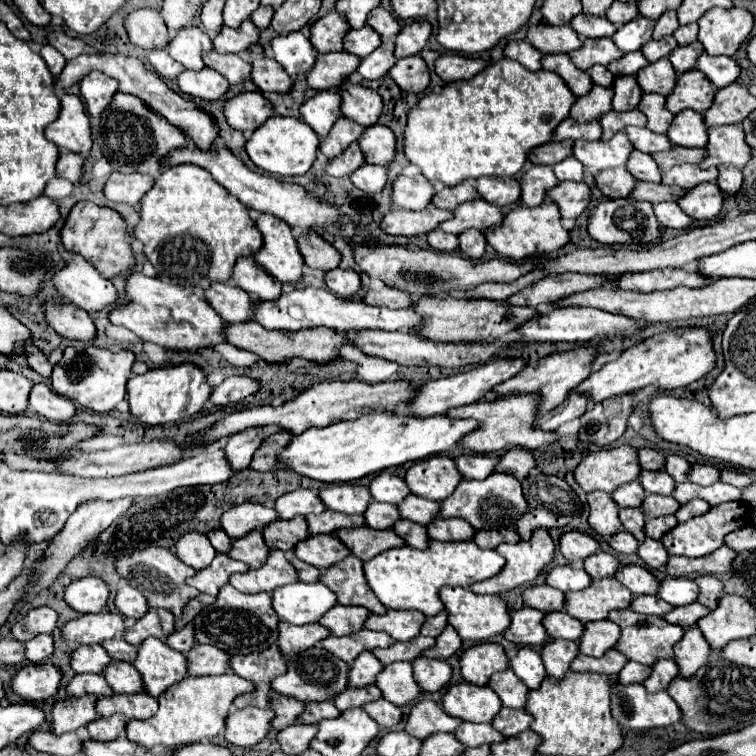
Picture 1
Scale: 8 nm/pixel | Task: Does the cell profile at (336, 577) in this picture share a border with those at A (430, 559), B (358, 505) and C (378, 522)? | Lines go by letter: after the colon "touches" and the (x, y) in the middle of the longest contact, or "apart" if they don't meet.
A: touches (371, 588)
B: apart
C: apart

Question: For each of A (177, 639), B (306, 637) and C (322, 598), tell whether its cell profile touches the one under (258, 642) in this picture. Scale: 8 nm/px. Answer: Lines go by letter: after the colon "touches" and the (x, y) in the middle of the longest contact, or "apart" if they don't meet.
A: touches (194, 632)
B: touches (277, 632)
C: touches (273, 608)

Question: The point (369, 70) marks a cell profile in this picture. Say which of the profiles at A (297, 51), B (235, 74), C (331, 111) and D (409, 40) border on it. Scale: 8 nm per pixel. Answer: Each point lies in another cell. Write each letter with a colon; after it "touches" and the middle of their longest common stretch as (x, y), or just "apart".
A: apart
B: apart
C: apart
D: touches (393, 49)

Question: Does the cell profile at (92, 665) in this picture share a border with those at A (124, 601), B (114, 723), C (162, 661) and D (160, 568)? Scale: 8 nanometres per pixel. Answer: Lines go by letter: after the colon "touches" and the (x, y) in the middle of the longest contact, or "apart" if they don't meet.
A: apart
B: apart
C: apart
D: apart

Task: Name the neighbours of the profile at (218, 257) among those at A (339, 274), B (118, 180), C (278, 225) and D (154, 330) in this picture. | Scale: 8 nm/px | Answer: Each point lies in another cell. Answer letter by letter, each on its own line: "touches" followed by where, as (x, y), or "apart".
A: apart
B: touches (146, 191)
C: touches (260, 236)
D: touches (173, 282)

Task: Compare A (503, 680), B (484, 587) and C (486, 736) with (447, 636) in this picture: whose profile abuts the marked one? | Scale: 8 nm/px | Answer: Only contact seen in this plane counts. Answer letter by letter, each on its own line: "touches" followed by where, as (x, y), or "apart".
A: apart
B: apart
C: apart

